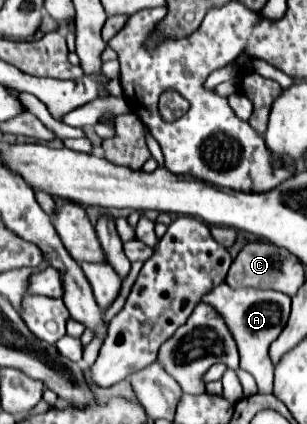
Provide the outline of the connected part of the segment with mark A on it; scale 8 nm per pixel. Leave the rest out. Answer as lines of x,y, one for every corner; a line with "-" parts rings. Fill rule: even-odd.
222,283
210,293
206,293
202,301
212,305
222,315
226,327
230,329
238,345
240,369
248,371
256,379
256,383
260,385
260,393
272,393
274,367
268,357
268,347
286,327
286,321
290,315
290,297
278,291
266,291
266,289
254,289
254,287
232,289
228,283

